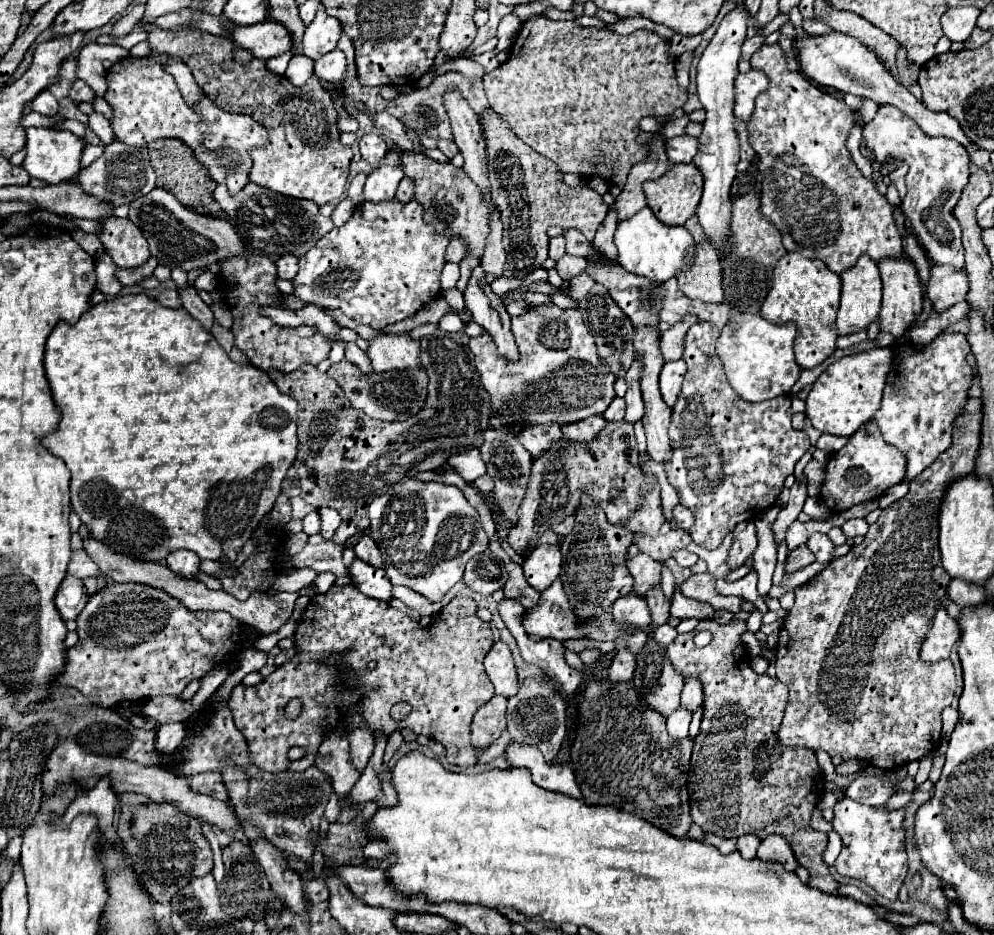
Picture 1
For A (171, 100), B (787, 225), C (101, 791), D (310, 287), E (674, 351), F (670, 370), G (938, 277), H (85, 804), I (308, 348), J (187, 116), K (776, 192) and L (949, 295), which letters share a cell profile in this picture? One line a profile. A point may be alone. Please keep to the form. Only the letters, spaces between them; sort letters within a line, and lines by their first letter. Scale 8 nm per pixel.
A J
B K
C H
D
E
F
G L
I

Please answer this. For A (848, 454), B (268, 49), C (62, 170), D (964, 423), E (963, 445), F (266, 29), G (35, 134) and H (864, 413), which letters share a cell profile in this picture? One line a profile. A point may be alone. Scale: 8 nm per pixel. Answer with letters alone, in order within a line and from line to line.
A
B F
C G
D E
H

